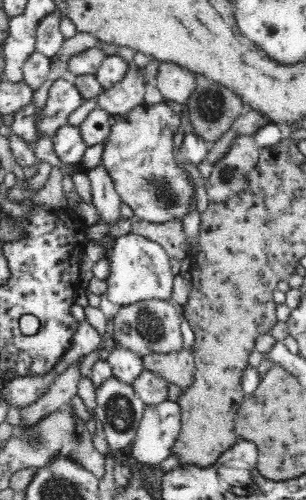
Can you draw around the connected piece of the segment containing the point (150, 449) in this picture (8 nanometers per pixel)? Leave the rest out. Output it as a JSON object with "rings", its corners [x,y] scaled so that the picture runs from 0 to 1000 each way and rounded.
{"rings":[[[552,798],[484,806],[467,820],[431,912],[454,928],[520,938],[520,928],[559,910],[559,896],[592,858],[592,816],[582,802]]]}

